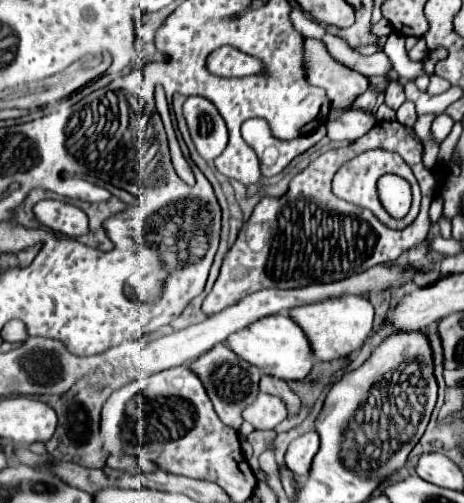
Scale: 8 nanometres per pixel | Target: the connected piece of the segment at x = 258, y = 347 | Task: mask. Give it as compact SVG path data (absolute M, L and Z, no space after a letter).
M286 313L262 317L262 319L254 321L254 325L248 325L246 329L232 333L226 339L226 343L238 357L260 367L262 373L274 375L274 377L280 377L286 381L304 379L314 365L314 355L312 355L310 343L306 341L304 331Z

